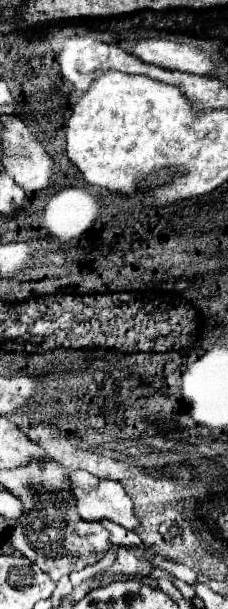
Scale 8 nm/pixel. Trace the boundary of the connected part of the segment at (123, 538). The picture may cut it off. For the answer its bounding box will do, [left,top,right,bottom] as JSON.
[101,519,141,547]

